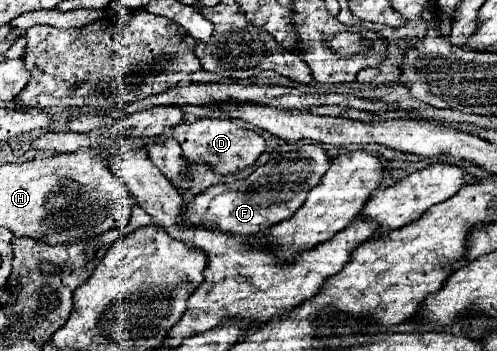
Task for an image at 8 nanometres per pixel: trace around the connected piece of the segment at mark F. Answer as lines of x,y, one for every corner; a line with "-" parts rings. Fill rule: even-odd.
305,143
301,145
297,151
291,153
283,153
271,161
267,161
265,165
257,167
249,177
239,179
235,183
221,183
221,185
213,185
209,189
205,189
203,193
195,195
195,199
187,205
187,209
181,213
181,221
189,223
189,227
209,227
209,231
225,231
225,233
233,233
233,235
257,235
263,233
265,229
277,225
283,219
289,219
307,199
307,191
311,191
319,179
325,175
325,171
329,169
329,157
323,151
323,147
319,143

